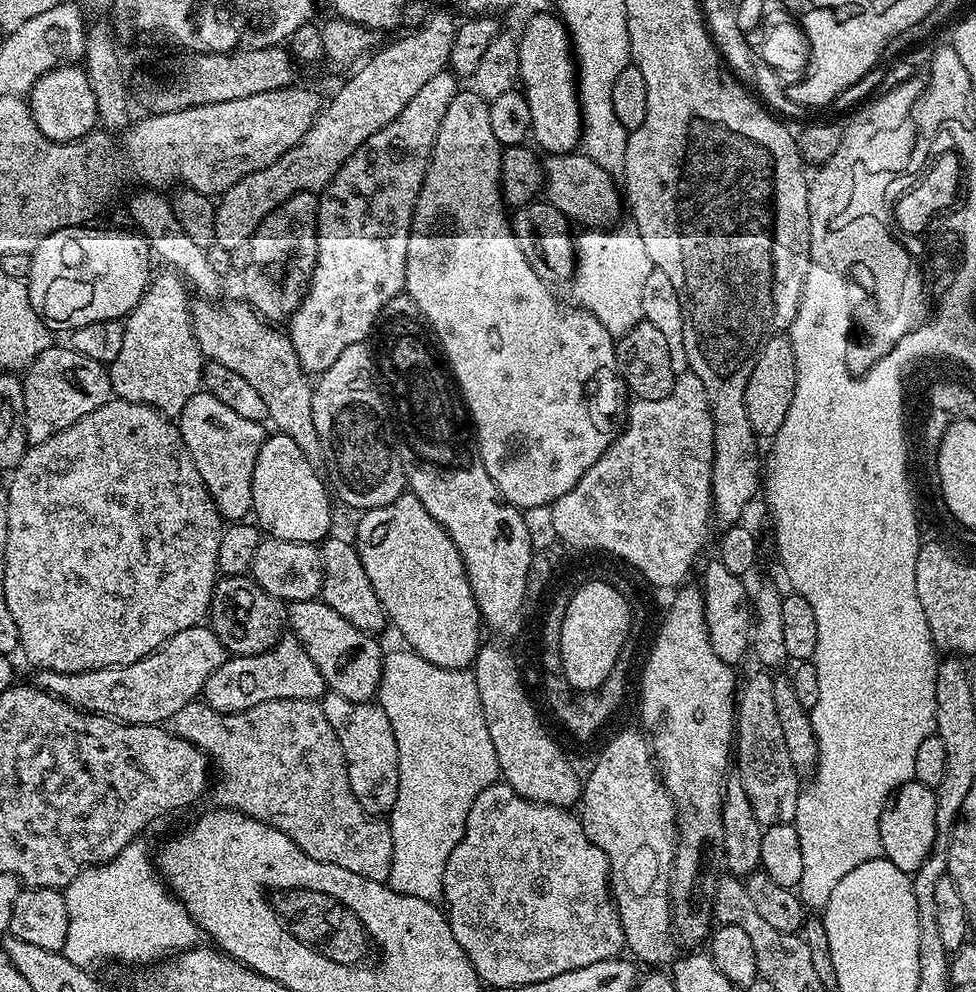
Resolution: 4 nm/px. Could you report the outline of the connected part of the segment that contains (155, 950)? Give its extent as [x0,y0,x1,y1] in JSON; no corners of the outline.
[63,838,201,968]

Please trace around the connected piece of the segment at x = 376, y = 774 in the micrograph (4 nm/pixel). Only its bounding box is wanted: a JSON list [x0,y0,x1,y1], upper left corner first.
[320,690,400,817]

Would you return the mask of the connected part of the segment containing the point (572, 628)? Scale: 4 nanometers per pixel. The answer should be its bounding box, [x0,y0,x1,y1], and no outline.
[560,580,633,692]

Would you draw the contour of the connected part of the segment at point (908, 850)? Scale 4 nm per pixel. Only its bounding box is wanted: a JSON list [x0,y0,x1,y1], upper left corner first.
[880,778,936,873]

